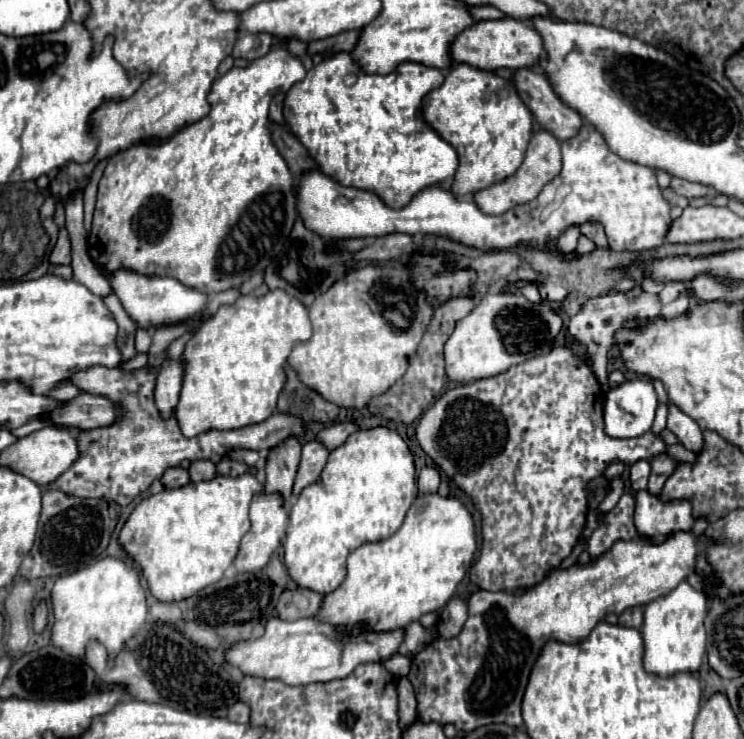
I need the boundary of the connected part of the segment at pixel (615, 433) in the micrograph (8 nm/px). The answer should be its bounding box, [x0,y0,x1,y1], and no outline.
[603,379,657,439]

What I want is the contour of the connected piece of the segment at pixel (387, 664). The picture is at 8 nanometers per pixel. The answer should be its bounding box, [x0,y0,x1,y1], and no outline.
[381,653,409,677]

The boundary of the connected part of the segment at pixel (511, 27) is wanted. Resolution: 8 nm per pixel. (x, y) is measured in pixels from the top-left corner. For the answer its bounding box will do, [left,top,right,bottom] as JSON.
[449,17,545,71]

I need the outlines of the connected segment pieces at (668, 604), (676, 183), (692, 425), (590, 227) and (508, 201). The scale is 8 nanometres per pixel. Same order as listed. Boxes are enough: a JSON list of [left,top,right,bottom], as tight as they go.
[[641,581,707,677],[669,177,709,199],[667,403,703,451],[579,221,609,247],[473,131,561,215]]

